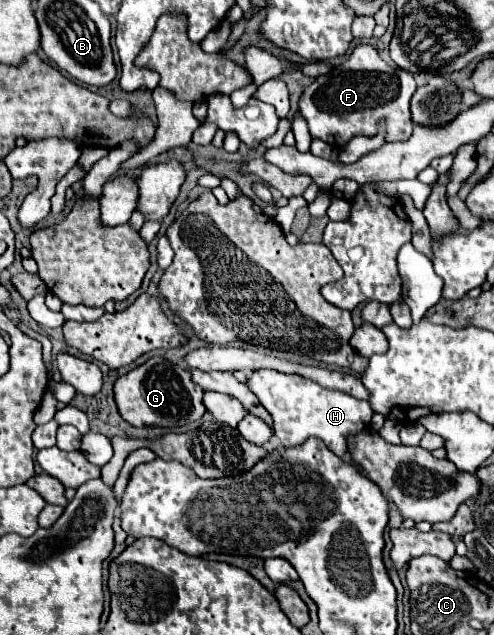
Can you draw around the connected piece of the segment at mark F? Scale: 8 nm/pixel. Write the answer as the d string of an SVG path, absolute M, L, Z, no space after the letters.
M359 45L351 57L317 77L299 99L299 113L309 125L313 139L321 139L331 147L343 147L355 135L375 137L381 119L385 121L385 141L405 141L411 135L409 99L417 89L411 73L389 67L371 45Z

